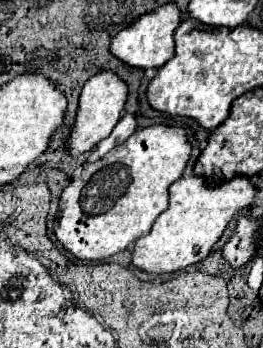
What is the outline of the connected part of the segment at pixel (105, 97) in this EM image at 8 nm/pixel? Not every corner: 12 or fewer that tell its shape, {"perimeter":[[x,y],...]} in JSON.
{"perimeter":[[98,72],[80,92],[64,150],[92,150],[122,118],[128,86]]}

